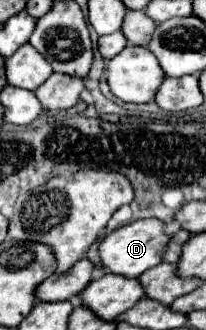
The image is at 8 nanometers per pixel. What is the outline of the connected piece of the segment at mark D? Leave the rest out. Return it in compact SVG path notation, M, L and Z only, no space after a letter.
M139 219L131 225L119 227L119 229L111 231L109 235L105 235L103 241L99 243L99 259L101 259L103 269L107 269L109 273L115 273L115 275L123 275L123 277L139 277L143 271L161 263L163 247L169 241L163 227L165 225L157 219Z

